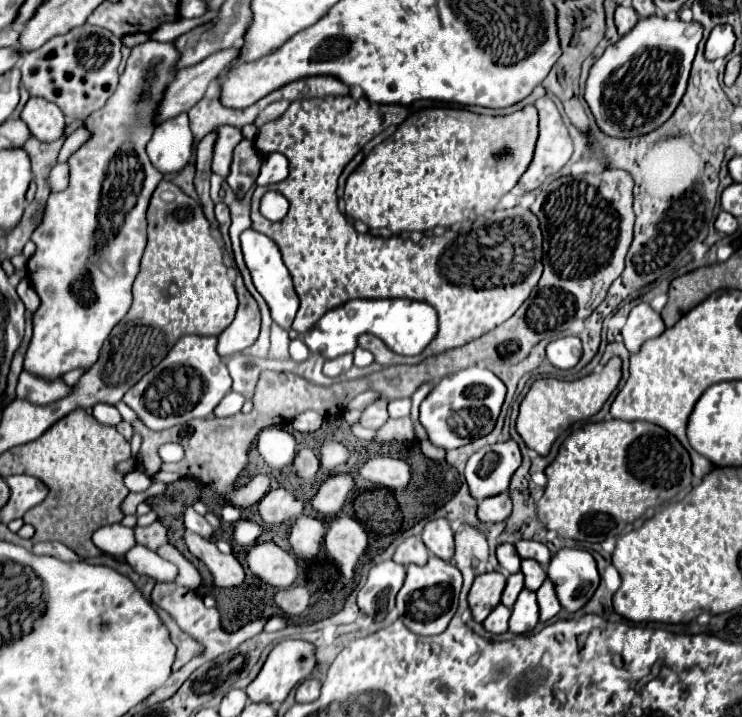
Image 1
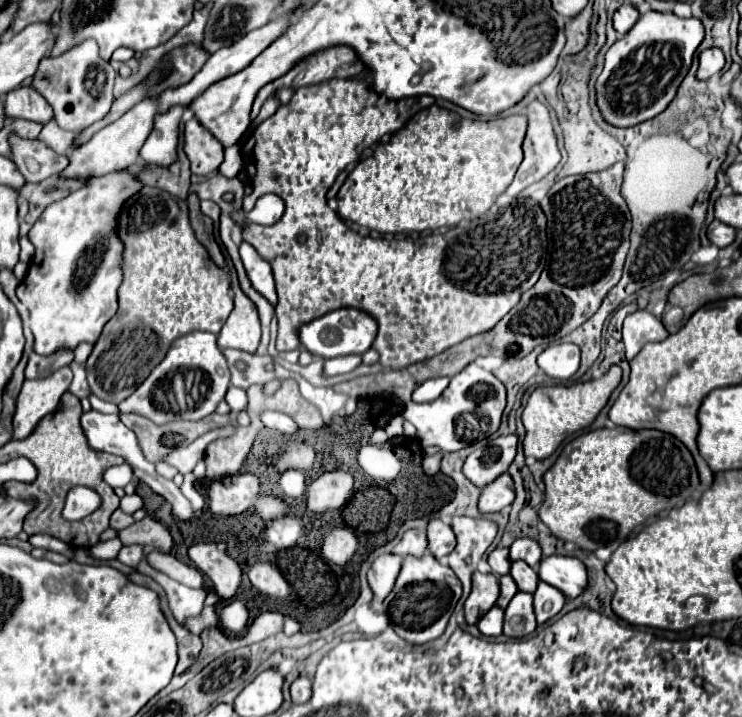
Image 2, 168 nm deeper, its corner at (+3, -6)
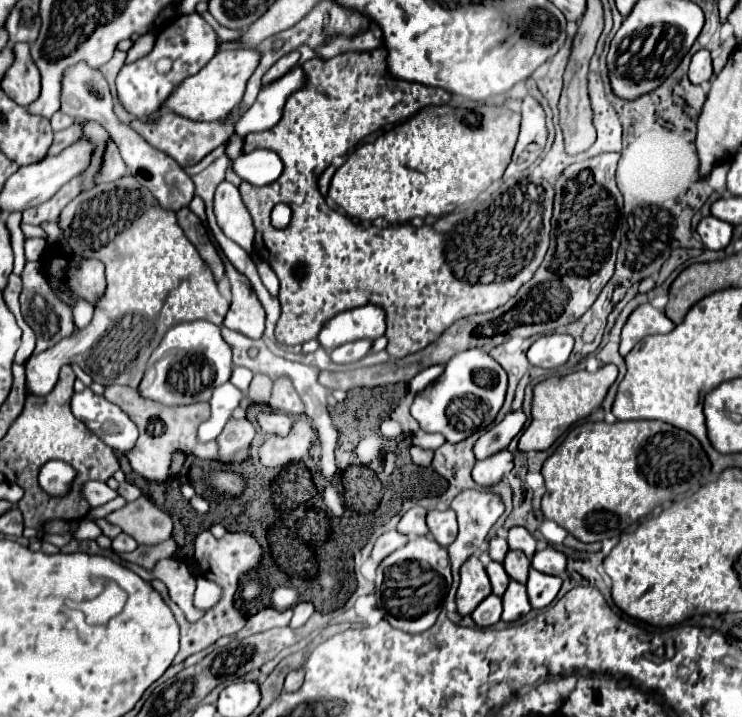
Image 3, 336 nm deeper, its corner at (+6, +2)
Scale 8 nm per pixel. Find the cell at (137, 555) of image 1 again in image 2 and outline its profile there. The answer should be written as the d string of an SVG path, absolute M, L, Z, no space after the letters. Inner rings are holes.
M129 545L129 547L121 547L117 559L129 567L137 567L139 561L143 559L143 547L141 545Z

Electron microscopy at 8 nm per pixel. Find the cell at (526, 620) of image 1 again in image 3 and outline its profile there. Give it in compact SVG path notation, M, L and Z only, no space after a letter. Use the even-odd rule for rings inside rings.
M510 581L504 597L504 611L502 611L502 621L506 623L514 623L518 619L522 619L524 615L530 613L530 603L528 603L528 593L526 593L526 585L518 583L518 581Z

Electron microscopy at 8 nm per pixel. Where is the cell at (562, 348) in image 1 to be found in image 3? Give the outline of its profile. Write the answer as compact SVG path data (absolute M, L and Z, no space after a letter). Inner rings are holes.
M552 333L538 337L528 349L528 361L542 369L554 369L568 361L574 347L574 339L570 335Z

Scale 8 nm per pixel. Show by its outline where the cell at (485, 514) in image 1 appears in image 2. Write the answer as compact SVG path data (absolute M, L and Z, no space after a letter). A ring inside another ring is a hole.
M509 473L499 475L493 483L487 483L479 495L479 509L483 513L497 513L511 505L515 499L515 487Z

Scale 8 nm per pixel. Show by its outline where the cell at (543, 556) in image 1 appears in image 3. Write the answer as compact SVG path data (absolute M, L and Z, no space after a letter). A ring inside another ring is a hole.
M512 527L508 531L508 545L510 549L520 549L522 553L526 553L528 559L532 559L532 555L536 553L536 539L526 527Z

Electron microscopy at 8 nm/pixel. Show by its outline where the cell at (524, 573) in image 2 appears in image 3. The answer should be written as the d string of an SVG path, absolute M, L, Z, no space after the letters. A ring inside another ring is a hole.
M508 551L504 559L504 569L510 575L510 579L518 583L526 583L530 571L530 559L522 551Z

